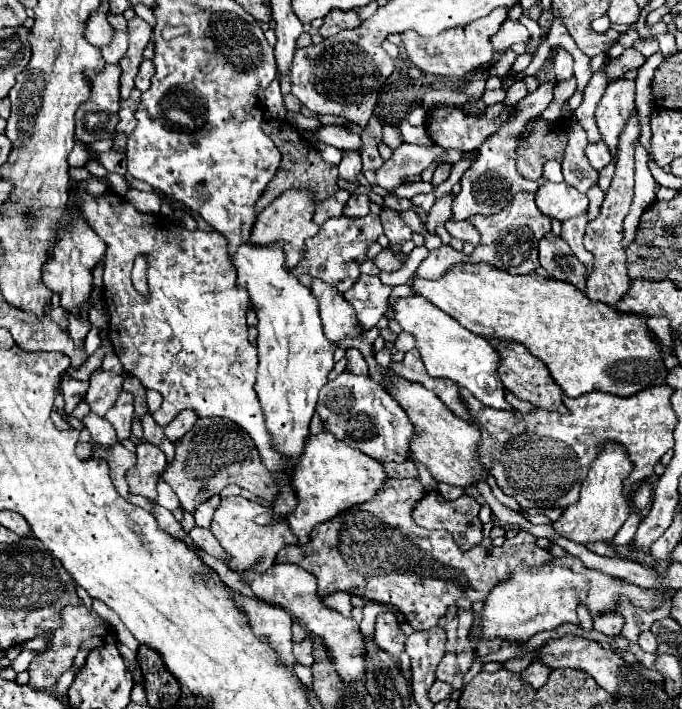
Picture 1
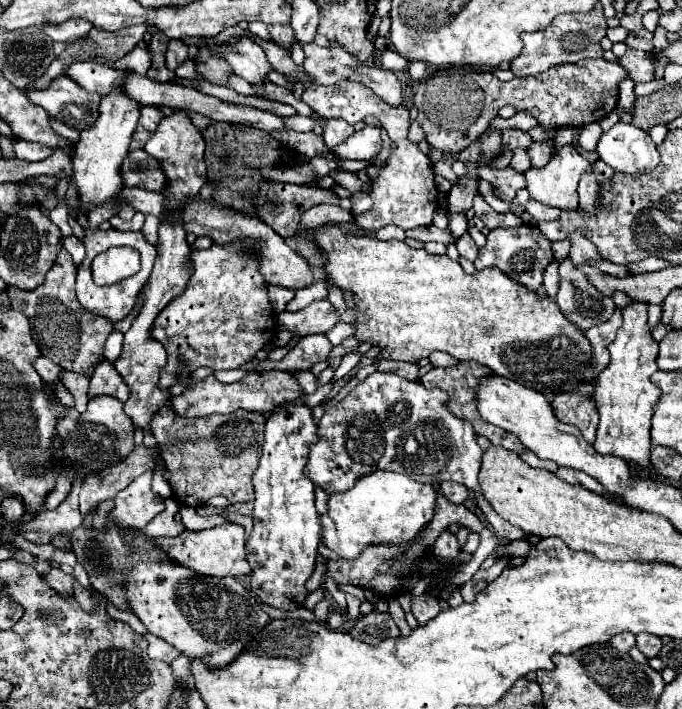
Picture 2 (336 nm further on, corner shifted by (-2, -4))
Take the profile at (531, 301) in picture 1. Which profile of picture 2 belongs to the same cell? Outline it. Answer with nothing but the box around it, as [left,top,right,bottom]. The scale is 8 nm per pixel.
[313,225,593,397]

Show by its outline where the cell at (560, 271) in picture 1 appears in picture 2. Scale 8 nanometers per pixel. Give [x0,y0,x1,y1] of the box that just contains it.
[557,259,615,331]

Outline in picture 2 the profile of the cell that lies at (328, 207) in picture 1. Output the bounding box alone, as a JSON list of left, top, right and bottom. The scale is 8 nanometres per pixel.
[301,205,353,231]

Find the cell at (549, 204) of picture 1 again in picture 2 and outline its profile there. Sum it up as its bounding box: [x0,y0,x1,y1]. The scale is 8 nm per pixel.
[525,143,591,209]

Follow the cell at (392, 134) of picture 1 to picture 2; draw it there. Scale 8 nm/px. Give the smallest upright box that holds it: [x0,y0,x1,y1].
[283,115,325,131]

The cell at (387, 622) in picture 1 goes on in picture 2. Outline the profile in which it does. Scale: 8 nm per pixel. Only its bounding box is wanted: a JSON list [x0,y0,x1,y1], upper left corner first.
[349,611,399,645]

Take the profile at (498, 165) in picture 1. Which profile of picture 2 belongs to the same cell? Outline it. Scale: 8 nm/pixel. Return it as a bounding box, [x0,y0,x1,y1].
[457,235,479,261]

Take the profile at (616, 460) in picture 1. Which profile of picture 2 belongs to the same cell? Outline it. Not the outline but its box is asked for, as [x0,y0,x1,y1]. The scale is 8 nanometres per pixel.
[593,301,661,471]

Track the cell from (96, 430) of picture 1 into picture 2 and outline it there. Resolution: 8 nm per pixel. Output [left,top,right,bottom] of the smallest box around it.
[35,355,61,389]

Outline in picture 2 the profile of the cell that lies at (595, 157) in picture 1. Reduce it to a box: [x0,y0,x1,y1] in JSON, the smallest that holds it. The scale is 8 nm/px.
[597,123,661,175]

